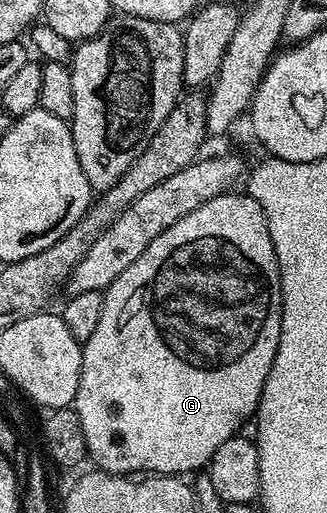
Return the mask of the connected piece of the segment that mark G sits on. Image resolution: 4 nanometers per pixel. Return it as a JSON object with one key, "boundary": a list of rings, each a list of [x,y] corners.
{"boundary":[[[226,193],[199,205],[187,217],[175,221],[171,229],[159,233],[139,258],[131,261],[110,287],[103,294],[103,314],[99,316],[99,326],[95,333],[81,349],[81,376],[75,400],[75,410],[79,417],[79,425],[83,425],[83,437],[87,437],[87,455],[94,459],[96,466],[113,475],[136,476],[138,473],[154,475],[175,475],[178,477],[197,473],[208,464],[209,458],[231,436],[238,434],[245,422],[252,420],[257,414],[257,406],[263,393],[263,385],[267,385],[267,373],[271,373],[271,365],[275,361],[275,353],[279,345],[281,332],[281,274],[275,257],[275,245],[271,241],[271,233],[267,229],[267,221],[263,217],[263,209],[247,193],[233,195]]]}

